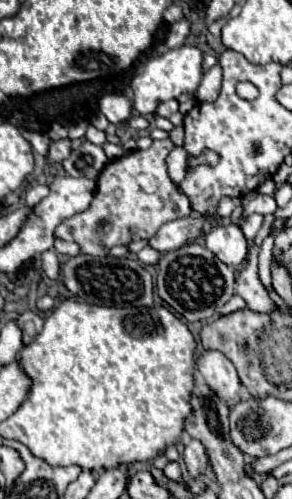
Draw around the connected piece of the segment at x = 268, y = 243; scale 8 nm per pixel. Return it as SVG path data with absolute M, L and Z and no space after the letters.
M274 236L264 238L262 242L262 250L260 250L260 280L262 284L272 292L272 274L270 274L270 266L272 266L272 248L274 248Z

